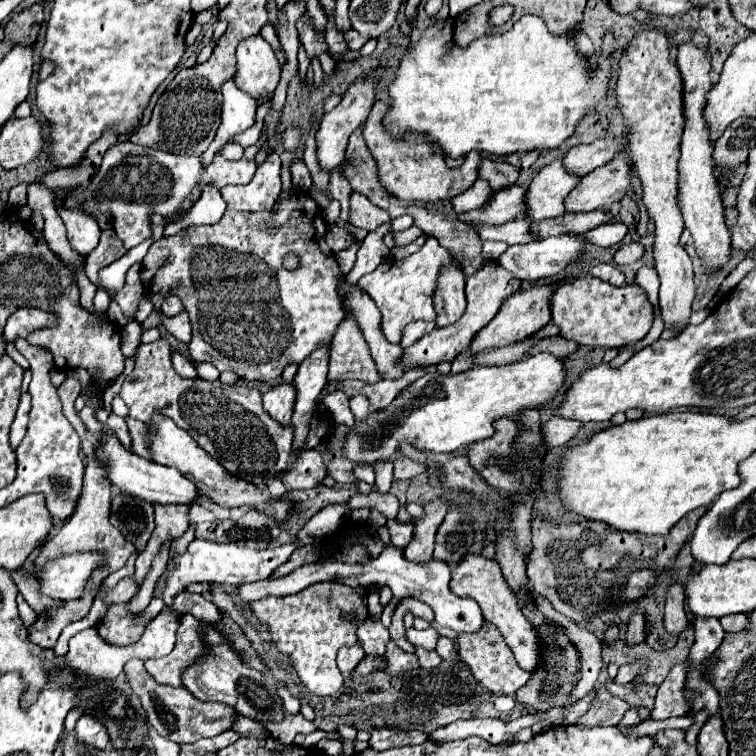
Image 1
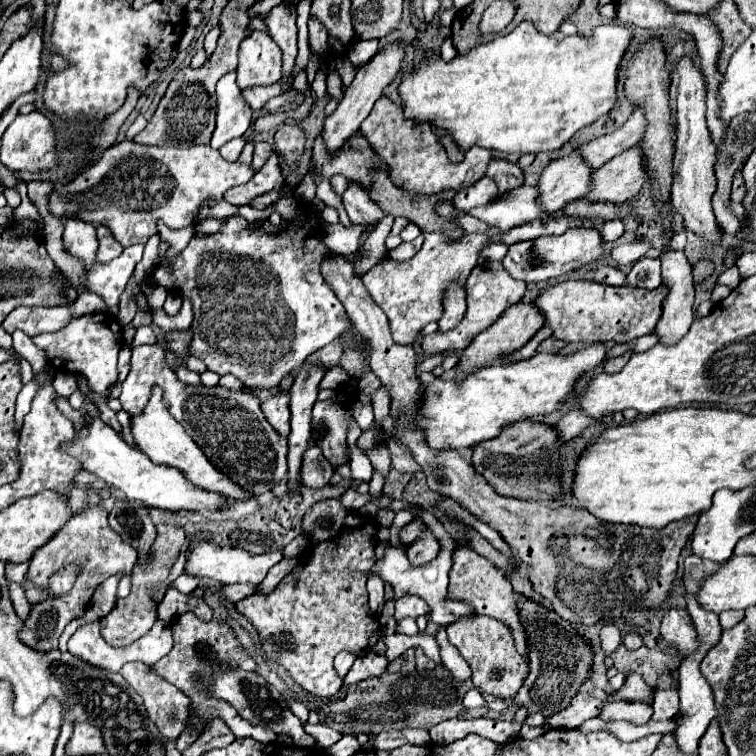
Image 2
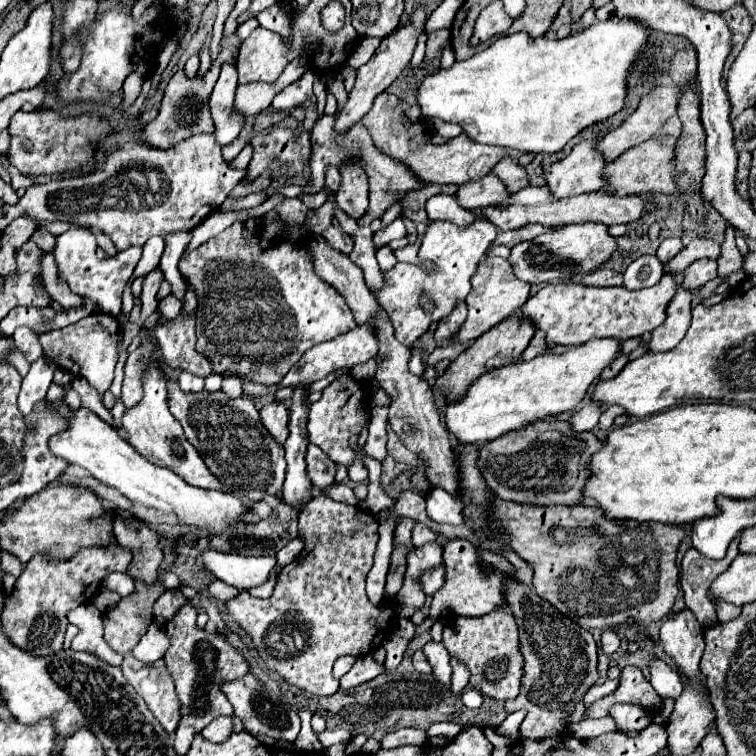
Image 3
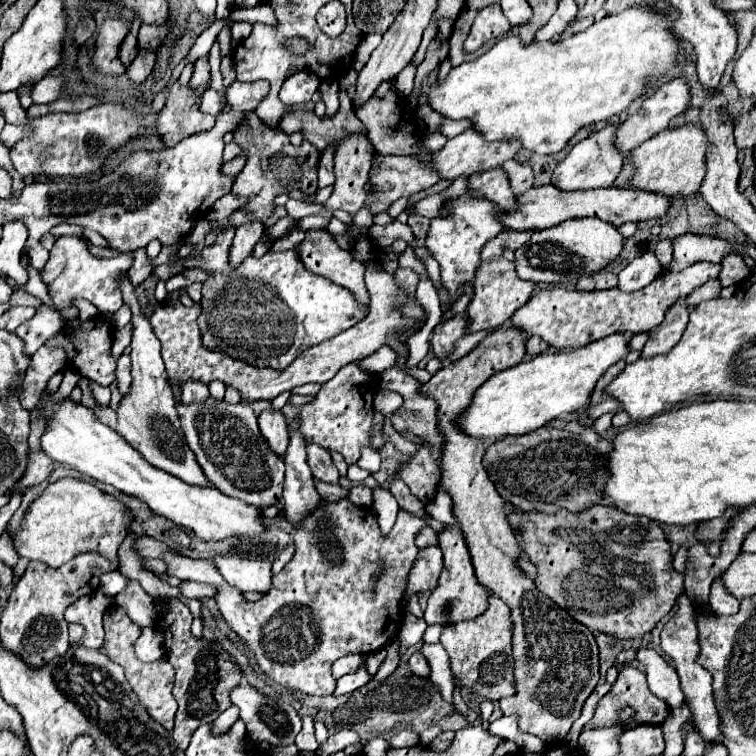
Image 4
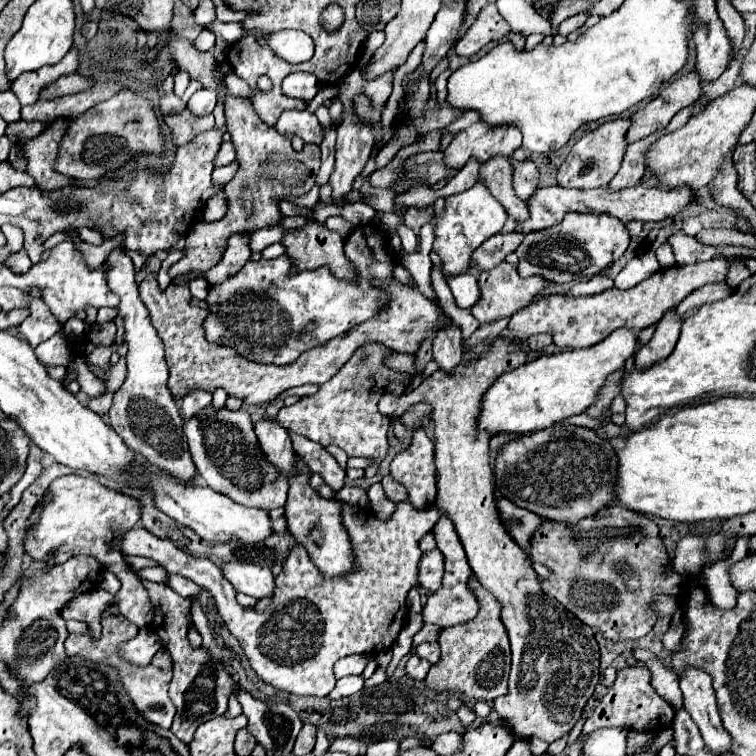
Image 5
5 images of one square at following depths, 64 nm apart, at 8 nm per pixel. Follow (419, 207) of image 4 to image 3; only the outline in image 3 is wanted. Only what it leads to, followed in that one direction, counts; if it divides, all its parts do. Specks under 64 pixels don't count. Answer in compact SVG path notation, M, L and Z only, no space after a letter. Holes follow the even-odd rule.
M436 194L426 202L424 208L426 208L428 220L450 220L454 224L466 224L466 220L470 220L470 216L466 216L464 208L460 204L456 204L454 196Z

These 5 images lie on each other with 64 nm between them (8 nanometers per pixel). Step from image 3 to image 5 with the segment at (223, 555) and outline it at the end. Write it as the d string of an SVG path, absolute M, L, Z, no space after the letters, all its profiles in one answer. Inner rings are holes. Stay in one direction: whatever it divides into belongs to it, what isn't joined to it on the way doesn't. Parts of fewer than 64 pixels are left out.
M226 564L222 572L236 592L248 594L256 600L270 598L274 592L274 576L270 568L260 568L254 564Z

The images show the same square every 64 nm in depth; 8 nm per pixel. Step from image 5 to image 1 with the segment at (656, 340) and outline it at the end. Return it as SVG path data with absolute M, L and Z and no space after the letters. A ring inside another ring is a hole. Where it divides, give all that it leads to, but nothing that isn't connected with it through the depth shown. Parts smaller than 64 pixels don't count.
M644 30L640 32L628 52L620 60L618 70L618 108L624 114L630 142L630 158L636 174L644 186L644 204L650 218L656 224L654 242L654 266L660 276L660 312L666 328L674 328L680 334L690 320L694 282L692 262L686 250L678 244L684 228L682 214L676 206L676 184L678 184L678 144L682 136L682 80L678 68L668 60L668 40L664 32Z

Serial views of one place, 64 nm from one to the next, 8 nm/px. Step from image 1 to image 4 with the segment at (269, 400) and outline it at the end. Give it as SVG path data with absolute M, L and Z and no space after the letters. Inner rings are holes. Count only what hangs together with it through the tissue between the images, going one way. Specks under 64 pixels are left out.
M264 410L264 412L258 416L258 426L260 426L260 432L262 432L268 448L270 448L276 456L284 458L286 448L288 448L288 442L290 442L290 434L288 434L286 422L282 420L282 412Z

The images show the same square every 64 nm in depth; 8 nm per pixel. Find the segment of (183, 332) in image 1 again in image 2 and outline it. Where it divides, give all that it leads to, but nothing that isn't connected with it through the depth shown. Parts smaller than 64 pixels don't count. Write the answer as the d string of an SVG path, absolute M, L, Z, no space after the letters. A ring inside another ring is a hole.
M182 298L184 302L182 302L182 308L180 308L180 312L176 314L176 316L172 316L172 318L168 318L168 320L162 320L162 310L158 310L158 312L152 312L152 320L154 320L154 324L156 326L160 326L164 332L172 332L172 330L186 330L186 328L190 328L190 324L192 324L192 302L190 302L190 298Z

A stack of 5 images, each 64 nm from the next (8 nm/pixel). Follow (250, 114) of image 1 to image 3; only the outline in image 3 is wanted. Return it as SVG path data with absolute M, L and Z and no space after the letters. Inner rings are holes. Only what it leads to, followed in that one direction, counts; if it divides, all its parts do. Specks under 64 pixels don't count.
M222 64L220 78L210 94L208 106L218 128L220 144L230 144L242 130L242 118L234 112L234 90L238 86L234 64Z

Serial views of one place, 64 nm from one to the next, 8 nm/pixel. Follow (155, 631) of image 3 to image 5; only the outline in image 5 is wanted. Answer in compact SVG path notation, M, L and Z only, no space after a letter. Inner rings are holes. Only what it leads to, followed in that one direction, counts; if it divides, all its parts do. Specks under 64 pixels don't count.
M146 630L146 632L134 636L132 640L126 640L126 642L120 646L118 654L120 654L124 660L128 660L130 664L148 666L150 660L152 660L152 656L154 656L160 648L162 648L162 644L160 644L158 636L156 636L152 630Z

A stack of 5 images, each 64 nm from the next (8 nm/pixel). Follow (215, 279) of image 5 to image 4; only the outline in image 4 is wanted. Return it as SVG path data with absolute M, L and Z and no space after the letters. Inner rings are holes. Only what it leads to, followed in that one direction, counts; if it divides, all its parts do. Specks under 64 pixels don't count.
M244 224L242 228L236 230L236 236L230 246L230 260L228 260L232 268L240 266L240 262L250 256L250 252L258 244L262 232L264 232L262 224Z

